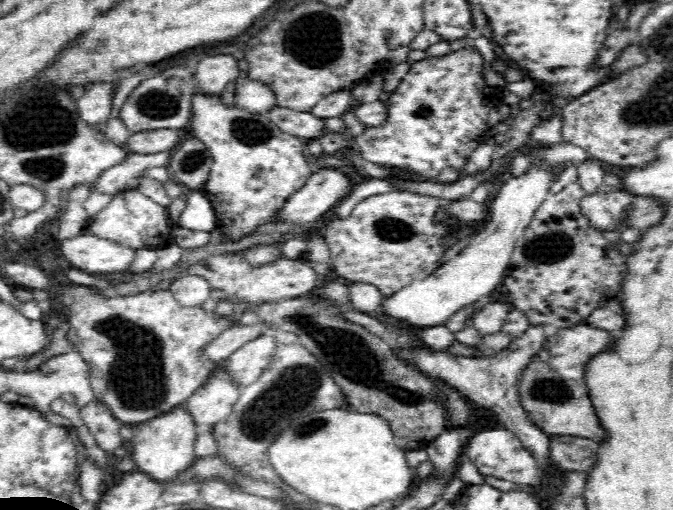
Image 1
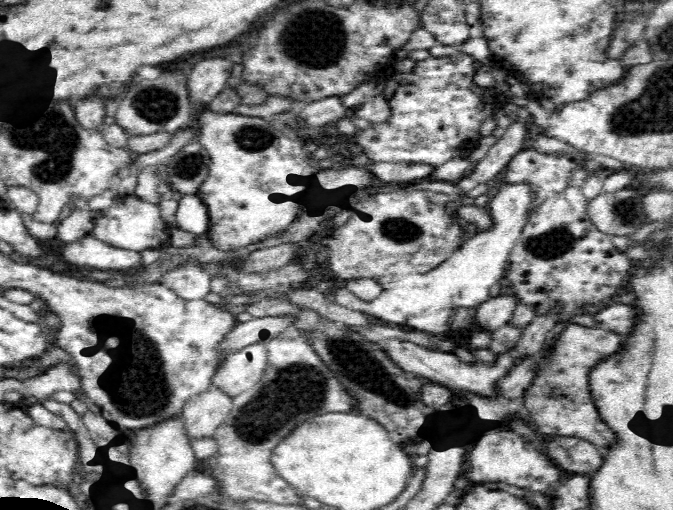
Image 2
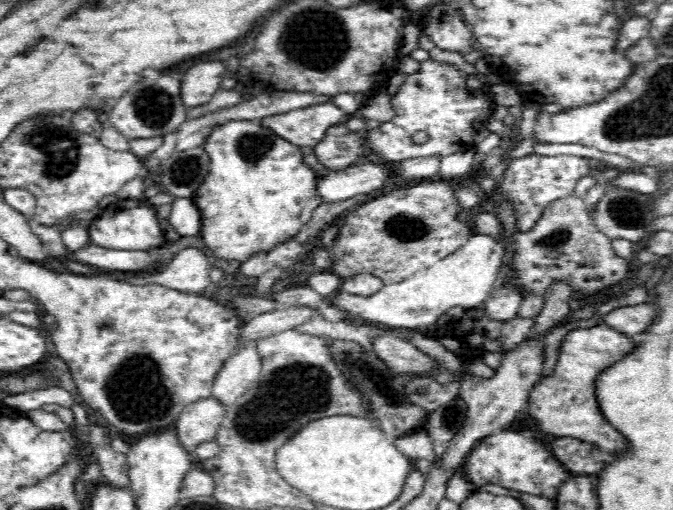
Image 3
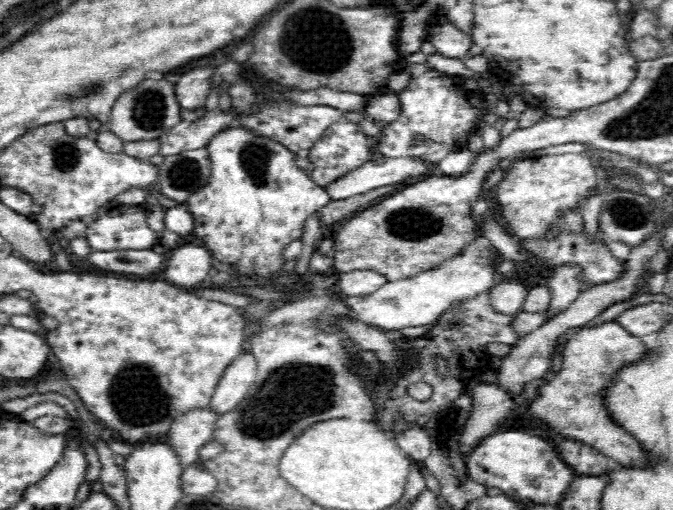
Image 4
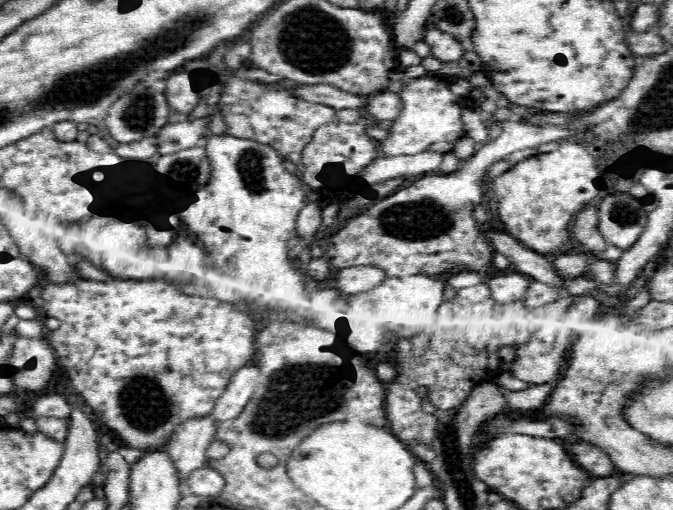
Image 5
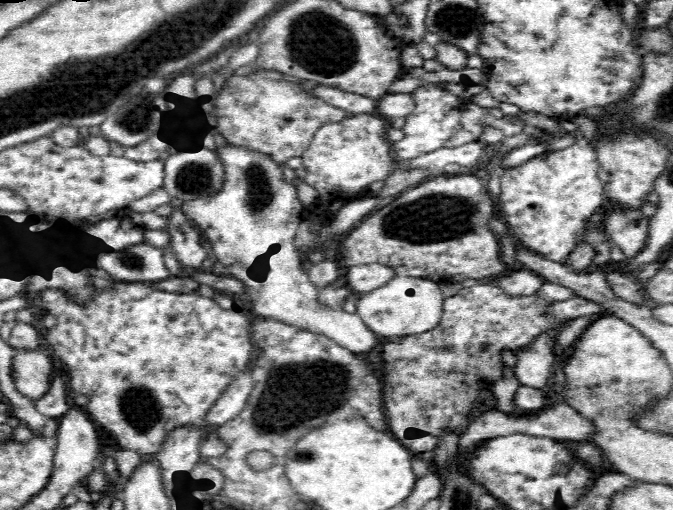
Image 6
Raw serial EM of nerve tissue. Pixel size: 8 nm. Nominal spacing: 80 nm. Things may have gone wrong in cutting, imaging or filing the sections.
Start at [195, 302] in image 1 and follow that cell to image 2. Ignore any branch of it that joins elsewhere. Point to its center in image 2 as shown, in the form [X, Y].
[190, 282]

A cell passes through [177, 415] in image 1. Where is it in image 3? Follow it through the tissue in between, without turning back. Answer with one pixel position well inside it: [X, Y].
[158, 463]

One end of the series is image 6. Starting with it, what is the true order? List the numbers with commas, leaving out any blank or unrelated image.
6, 5, 4, 3, 2, 1

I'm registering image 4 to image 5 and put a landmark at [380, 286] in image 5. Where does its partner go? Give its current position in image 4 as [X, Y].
[385, 287]

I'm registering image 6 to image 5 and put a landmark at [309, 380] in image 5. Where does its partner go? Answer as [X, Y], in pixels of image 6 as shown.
[304, 379]

